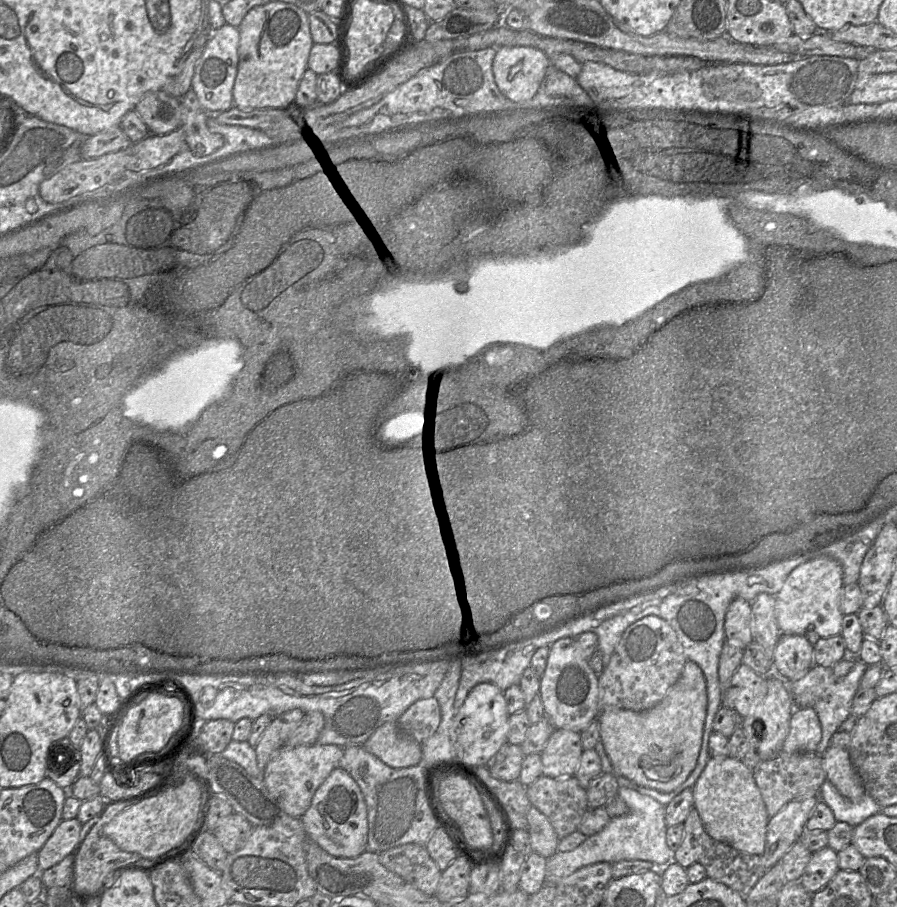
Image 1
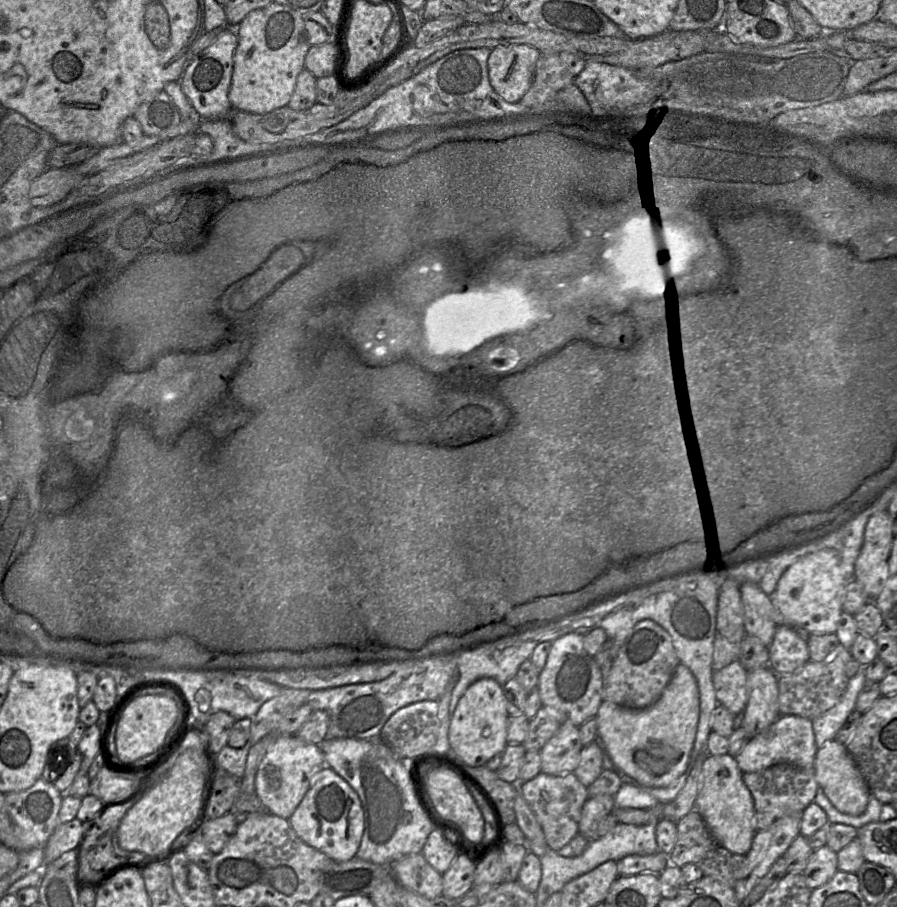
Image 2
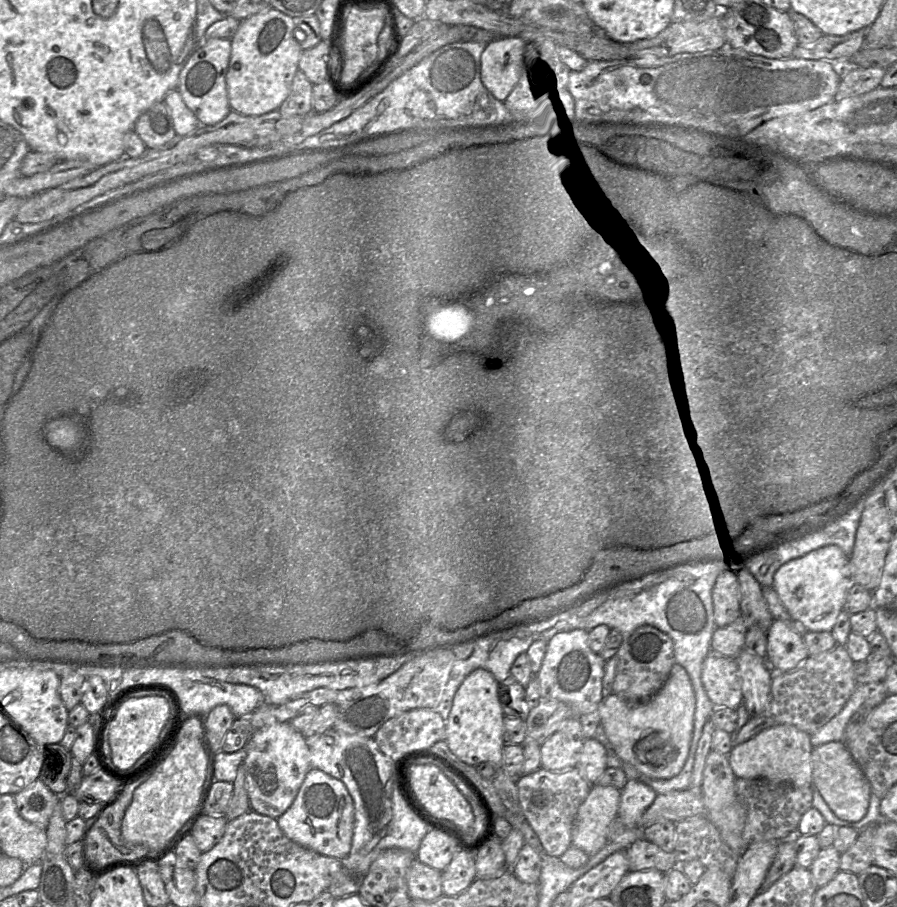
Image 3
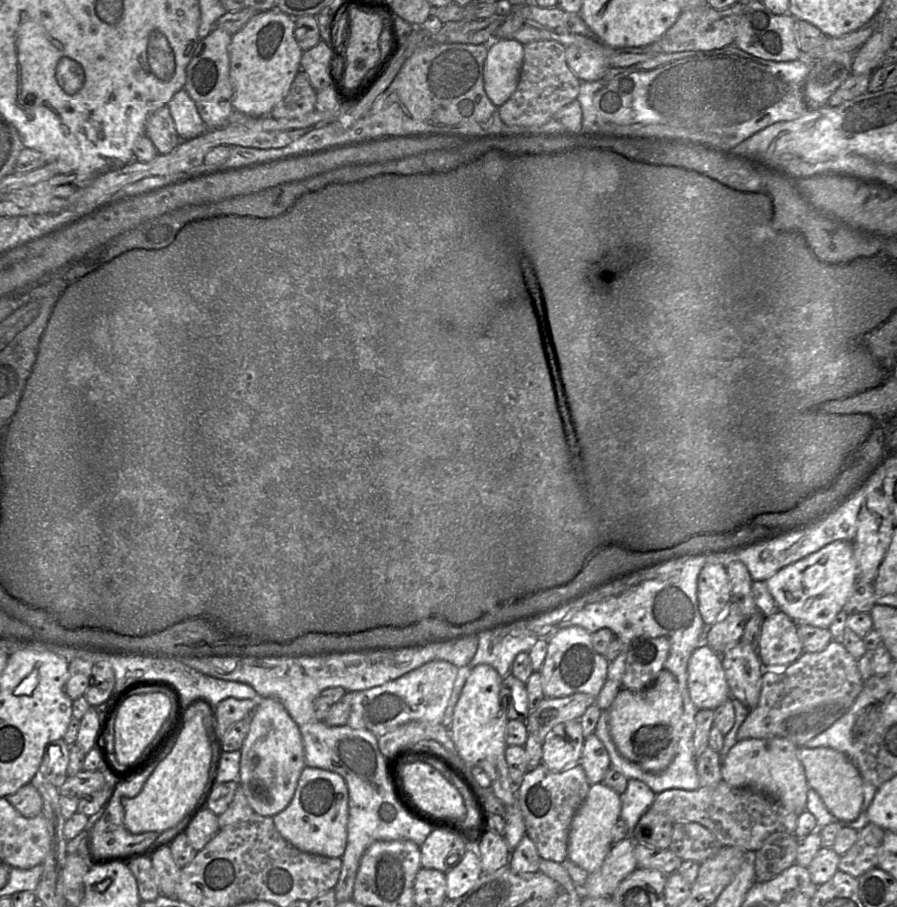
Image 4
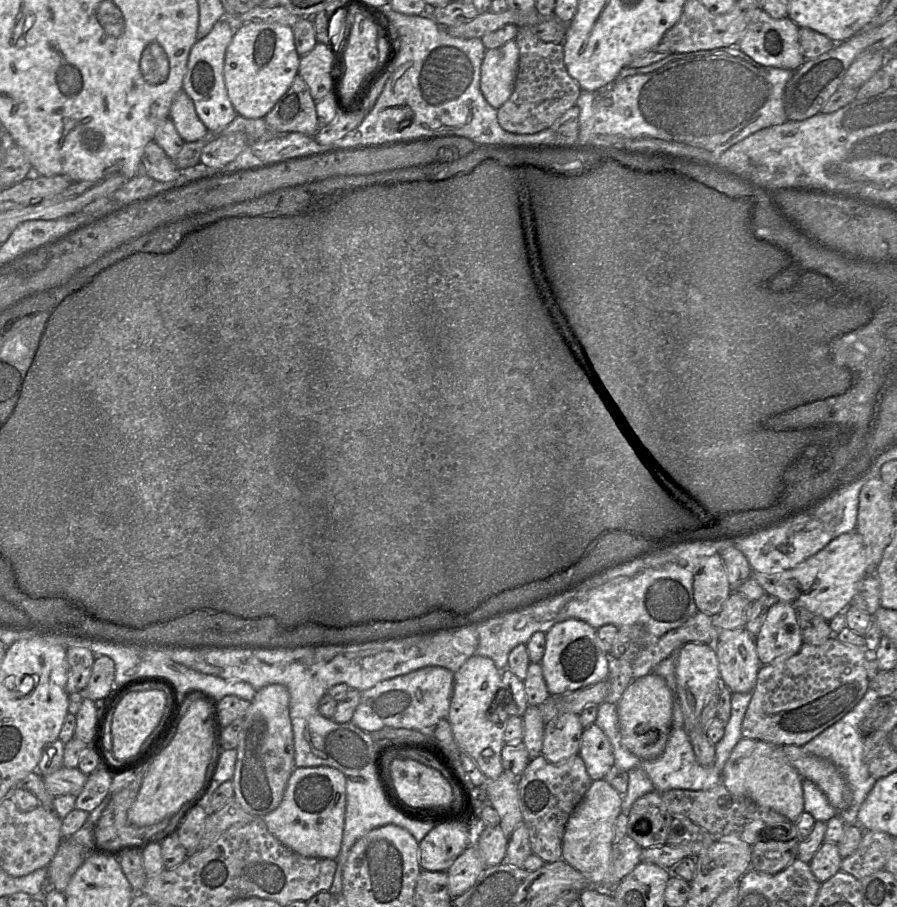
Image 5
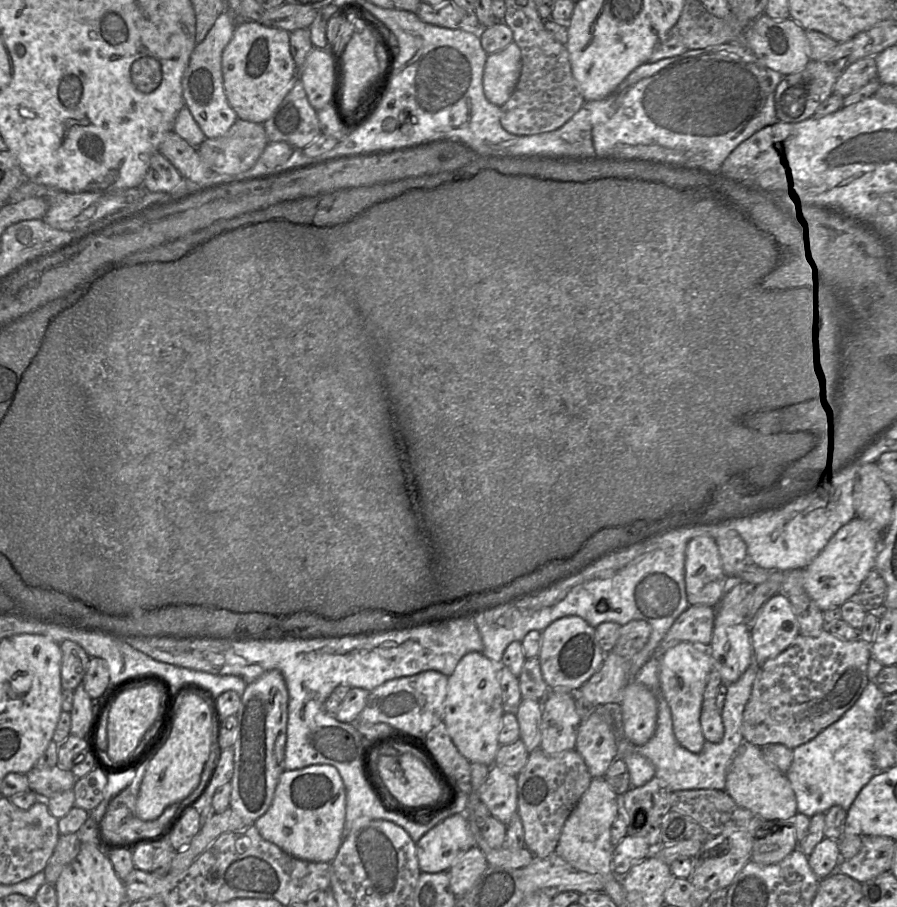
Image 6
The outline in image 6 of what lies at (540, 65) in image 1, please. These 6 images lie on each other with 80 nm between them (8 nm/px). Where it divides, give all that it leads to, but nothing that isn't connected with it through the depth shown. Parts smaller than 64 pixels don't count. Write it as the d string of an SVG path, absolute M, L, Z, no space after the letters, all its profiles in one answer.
M515 42L487 56L482 88L486 99L498 107L504 105L515 89L521 71L521 52Z

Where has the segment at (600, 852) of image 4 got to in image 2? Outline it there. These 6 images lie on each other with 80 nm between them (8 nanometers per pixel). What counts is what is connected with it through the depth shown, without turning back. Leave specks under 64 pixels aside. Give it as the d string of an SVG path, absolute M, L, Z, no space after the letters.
M597 795L589 797L583 805L579 821L579 834L588 840L595 840L599 822L615 808L612 795Z

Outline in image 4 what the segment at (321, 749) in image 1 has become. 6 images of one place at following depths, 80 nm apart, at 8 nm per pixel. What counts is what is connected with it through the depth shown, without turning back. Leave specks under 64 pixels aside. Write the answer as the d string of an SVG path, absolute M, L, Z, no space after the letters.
M258 698L249 733L240 749L240 786L253 811L262 816L278 814L291 802L306 767L302 735L284 705L274 698Z

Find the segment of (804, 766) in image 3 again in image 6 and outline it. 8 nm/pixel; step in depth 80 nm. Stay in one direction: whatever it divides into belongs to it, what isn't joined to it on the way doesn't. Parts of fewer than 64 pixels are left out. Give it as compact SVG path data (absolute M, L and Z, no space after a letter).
M747 742L739 748L727 770L725 791L737 805L765 821L788 820L798 814L796 796L786 775L764 759L760 747Z

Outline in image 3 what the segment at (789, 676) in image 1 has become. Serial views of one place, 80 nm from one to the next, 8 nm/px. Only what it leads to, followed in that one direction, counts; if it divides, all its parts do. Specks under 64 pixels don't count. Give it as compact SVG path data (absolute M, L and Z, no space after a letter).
M774 620L766 631L766 662L776 673L796 669L809 656L802 635L783 620Z

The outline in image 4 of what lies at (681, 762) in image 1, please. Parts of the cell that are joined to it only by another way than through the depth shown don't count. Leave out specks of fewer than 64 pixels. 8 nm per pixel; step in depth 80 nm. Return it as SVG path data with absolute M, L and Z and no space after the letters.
M663 669L656 680L646 689L631 691L621 688L610 707L609 730L613 744L617 751L632 764L645 772L660 773L672 762L678 746L678 741L683 728L683 701L675 676Z

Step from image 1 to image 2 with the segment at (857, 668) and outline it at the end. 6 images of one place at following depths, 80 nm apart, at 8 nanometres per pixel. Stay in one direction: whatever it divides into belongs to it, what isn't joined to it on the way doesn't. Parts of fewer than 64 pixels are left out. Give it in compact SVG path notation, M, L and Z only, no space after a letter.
M862 666L853 677L849 678L842 699L834 707L812 720L815 742L818 748L822 747L825 742L835 739L840 728L850 714L855 711L857 697L866 683L865 666Z

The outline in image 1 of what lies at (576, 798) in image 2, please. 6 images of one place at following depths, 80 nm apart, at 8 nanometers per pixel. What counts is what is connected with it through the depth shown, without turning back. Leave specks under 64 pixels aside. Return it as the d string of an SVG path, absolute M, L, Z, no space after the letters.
M543 774L526 787L531 805L548 819L559 839L576 831L589 810L586 790L575 776L550 778Z

